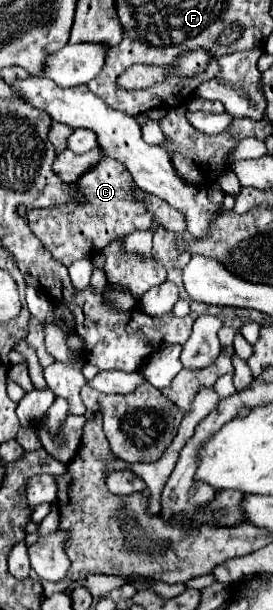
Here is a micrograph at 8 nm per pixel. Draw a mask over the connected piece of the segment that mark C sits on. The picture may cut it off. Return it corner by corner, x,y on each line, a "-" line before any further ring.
102,156
94,169
80,177
78,187
82,199
78,199
76,203
60,209
34,209
28,213
32,233
64,265
70,265
84,257
92,257
92,253
102,251
114,237
152,227
150,211
146,209
146,205
142,205
142,201
134,197
138,187
134,187
130,173
121,162

